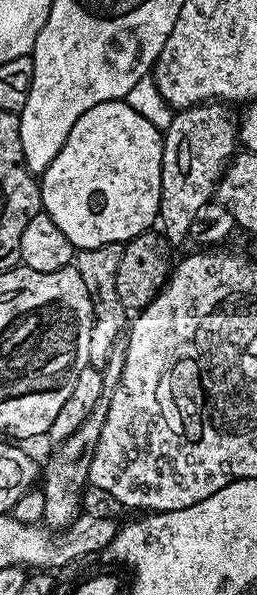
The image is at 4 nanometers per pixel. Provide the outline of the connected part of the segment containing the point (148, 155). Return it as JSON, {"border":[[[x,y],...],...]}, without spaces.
{"border":[[[127,100],[94,104],[70,128],[66,144],[50,160],[44,173],[39,175],[40,205],[43,213],[58,224],[58,232],[70,240],[76,250],[89,250],[106,244],[129,242],[134,236],[153,229],[160,212],[162,188],[162,148],[164,135],[150,120],[138,116]]]}

